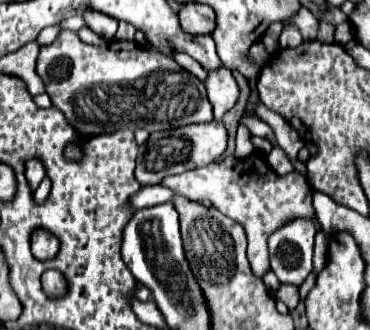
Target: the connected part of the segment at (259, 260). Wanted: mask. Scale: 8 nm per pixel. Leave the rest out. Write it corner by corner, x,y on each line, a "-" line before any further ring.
253,151
245,159
237,159
229,155
221,163
211,163
201,169
165,177
161,185
197,203
209,199
215,209
239,221
247,231
247,239
249,239
247,257
251,263
251,271
257,277
263,277
269,271
269,249
267,249
269,235
289,221
295,221
301,217
315,219
313,187
309,185
307,177
303,177
297,171
287,173
287,175
277,175
269,167
265,155
257,151

